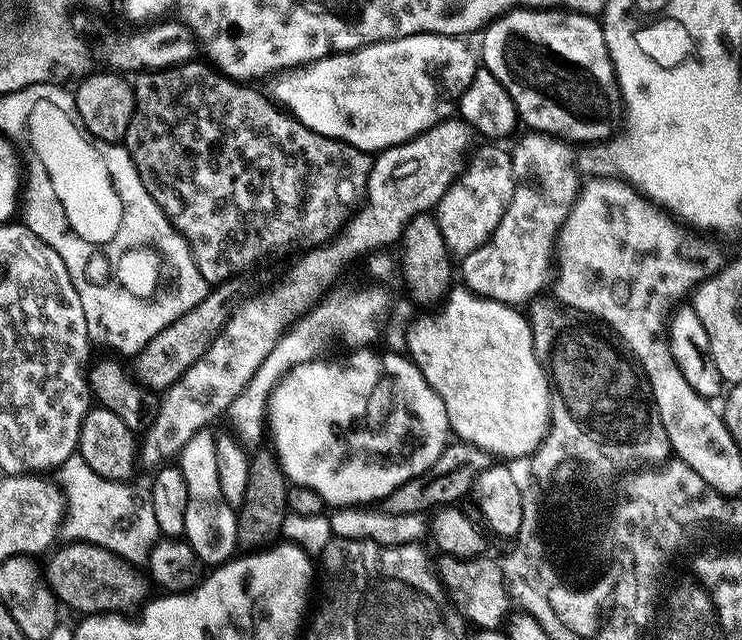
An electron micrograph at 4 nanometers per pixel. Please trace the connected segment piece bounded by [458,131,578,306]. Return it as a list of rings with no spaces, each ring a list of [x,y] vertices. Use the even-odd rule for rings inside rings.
[[[529,131],[527,135],[517,142],[516,148],[511,149],[516,185],[510,198],[510,206],[506,206],[506,214],[502,214],[502,222],[498,222],[494,234],[487,242],[478,246],[478,250],[474,250],[469,256],[463,257],[458,264],[459,279],[460,276],[464,279],[461,281],[468,291],[483,300],[497,300],[513,306],[527,305],[543,293],[540,292],[543,288],[545,291],[550,278],[554,243],[561,225],[572,209],[572,203],[576,201],[578,191],[578,173],[573,167],[573,149],[565,141],[554,136],[546,136],[543,132]]]

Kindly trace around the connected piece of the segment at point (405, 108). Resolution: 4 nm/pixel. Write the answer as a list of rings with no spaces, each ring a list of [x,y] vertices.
[[[419,32],[418,34],[410,34],[406,38],[394,38],[393,40],[383,40],[380,43],[372,43],[366,47],[358,48],[350,52],[333,53],[322,59],[315,60],[310,64],[301,65],[298,68],[288,69],[281,73],[275,80],[273,99],[276,100],[282,108],[291,112],[296,116],[308,129],[320,133],[324,137],[332,137],[335,140],[346,142],[348,145],[354,146],[356,149],[374,154],[392,148],[394,144],[404,144],[405,141],[411,140],[417,134],[430,129],[443,120],[449,119],[455,113],[455,105],[452,103],[444,104],[446,100],[457,101],[464,92],[466,86],[473,80],[473,76],[480,67],[478,54],[467,45],[468,42],[458,36],[443,36],[442,34],[426,34]]]

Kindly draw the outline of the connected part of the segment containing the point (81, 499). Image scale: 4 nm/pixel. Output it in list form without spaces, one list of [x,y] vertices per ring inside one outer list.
[[[79,454],[66,458],[60,464],[58,475],[58,487],[64,493],[64,521],[59,535],[68,542],[102,546],[129,564],[147,565],[148,555],[161,539],[151,495],[147,491],[139,492],[135,483],[107,480],[102,474],[94,474]]]

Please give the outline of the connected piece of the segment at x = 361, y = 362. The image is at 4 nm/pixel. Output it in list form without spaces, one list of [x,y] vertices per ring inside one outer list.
[[[352,350],[347,353],[349,356],[345,360],[324,361],[324,358],[317,358],[302,366],[294,366],[294,370],[287,372],[274,386],[268,398],[266,428],[270,433],[270,444],[272,440],[273,446],[271,445],[271,447],[274,449],[274,455],[280,463],[281,470],[292,484],[310,486],[310,490],[314,490],[314,494],[322,494],[325,505],[328,506],[368,506],[373,502],[383,500],[390,494],[390,490],[402,486],[402,482],[406,482],[410,478],[422,474],[430,466],[434,466],[434,462],[442,454],[444,445],[450,440],[446,406],[442,406],[442,398],[438,398],[438,394],[434,394],[434,390],[426,382],[426,378],[422,378],[422,374],[411,359],[404,354],[395,356],[392,352],[372,351],[376,350]]]

